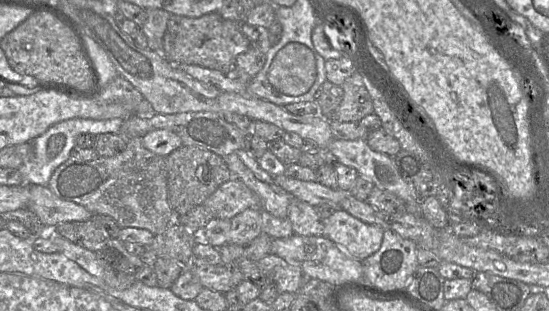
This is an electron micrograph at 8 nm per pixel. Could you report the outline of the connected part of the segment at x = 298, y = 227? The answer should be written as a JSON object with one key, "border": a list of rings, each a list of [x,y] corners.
{"border":[[[292,197],[287,218],[292,224],[294,234],[301,236],[323,235],[325,219],[317,214],[314,206],[306,202]]]}

